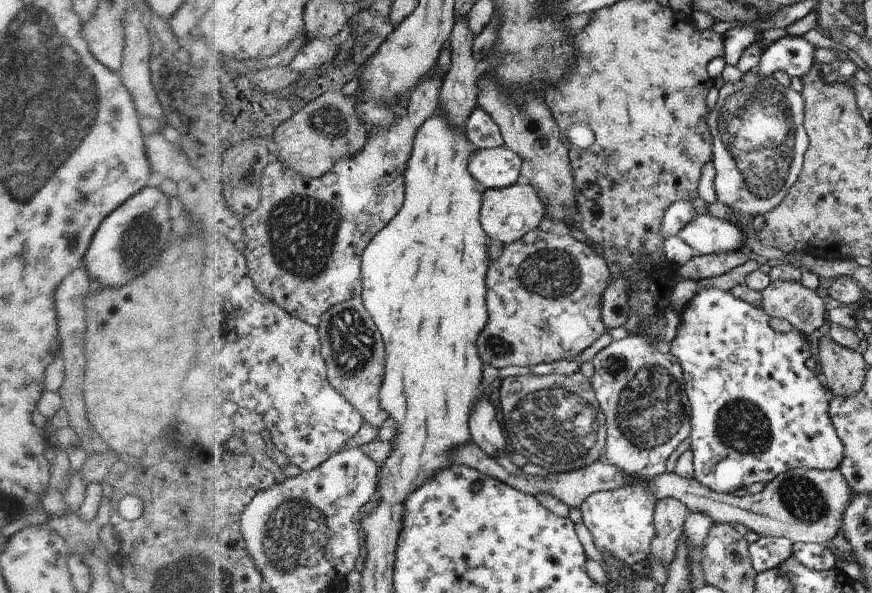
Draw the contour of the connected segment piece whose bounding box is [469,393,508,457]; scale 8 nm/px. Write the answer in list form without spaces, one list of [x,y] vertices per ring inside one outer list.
[[[483,393],[474,406],[472,420],[469,422],[469,431],[472,432],[474,443],[482,448],[487,456],[496,456],[500,452],[507,452],[504,433],[496,420],[496,410],[489,398]]]

